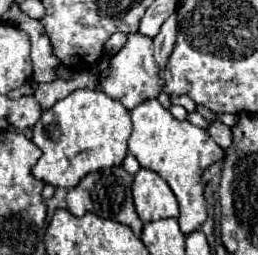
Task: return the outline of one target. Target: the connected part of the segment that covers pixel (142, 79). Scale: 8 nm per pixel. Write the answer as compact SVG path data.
M126 34L126 44L118 54L110 58L110 66L100 74L100 88L112 96L118 98L128 110L134 110L138 104L142 104L148 98L158 98L162 92L164 78L162 68L154 60L154 44L150 36L144 34Z

